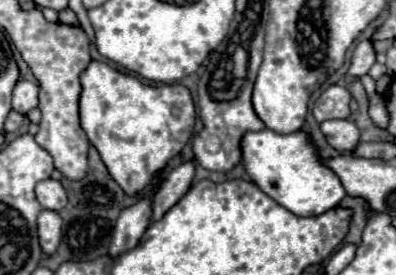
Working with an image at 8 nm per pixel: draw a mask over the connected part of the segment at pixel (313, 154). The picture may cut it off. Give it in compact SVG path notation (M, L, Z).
M271 129L249 131L241 139L241 155L251 181L265 195L269 195L295 215L321 215L337 207L339 201L345 197L345 189L339 183L339 177L327 165L323 165L319 149L313 145L311 137L305 131L295 131L287 135L275 133Z

